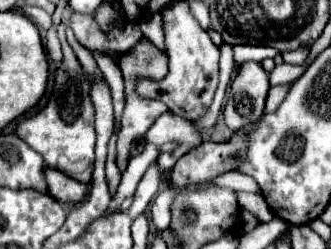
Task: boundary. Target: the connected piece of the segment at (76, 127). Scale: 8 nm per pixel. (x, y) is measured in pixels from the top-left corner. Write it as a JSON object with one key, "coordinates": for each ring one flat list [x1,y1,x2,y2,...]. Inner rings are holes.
{"coordinates":[[62,36,62,52,64,52,64,62,62,66,56,68,56,82,54,82,54,92,50,94,50,100,44,110,38,114,24,118,16,134,38,154,42,154,44,162,48,168,60,170,80,182,90,182,92,176,92,164,94,164,94,146,96,146,96,132,94,132,94,108,90,108,90,98,88,98,88,88,84,80,84,70,80,62,76,60,72,48],[78,162,88,162,88,170,82,174,74,172,74,166]]}

